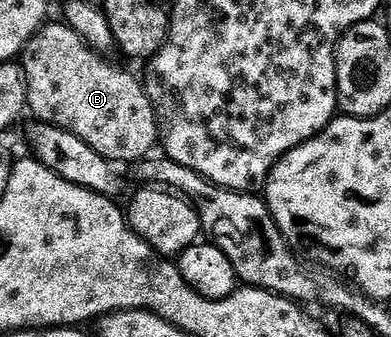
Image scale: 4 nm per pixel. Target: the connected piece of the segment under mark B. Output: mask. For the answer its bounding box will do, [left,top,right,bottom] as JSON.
[21,22,160,165]

